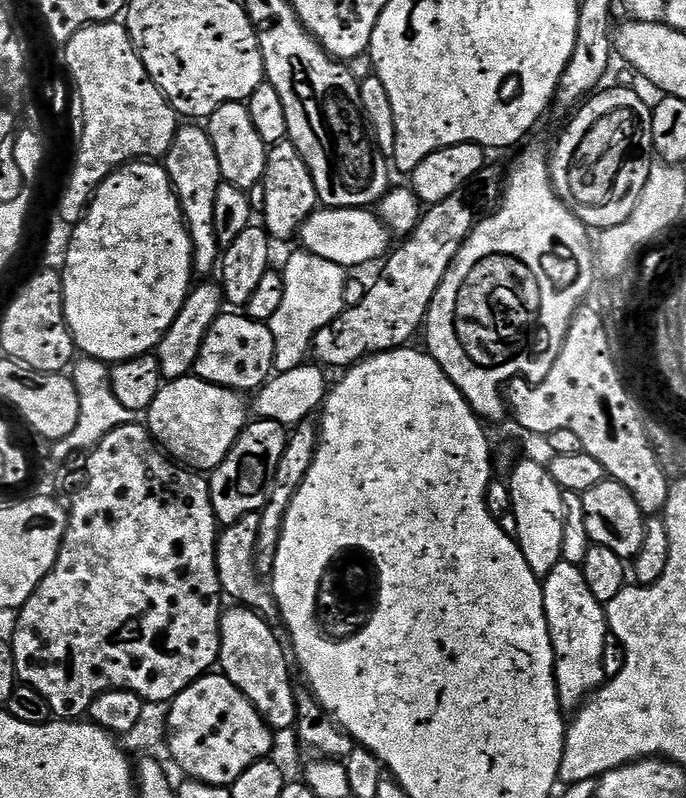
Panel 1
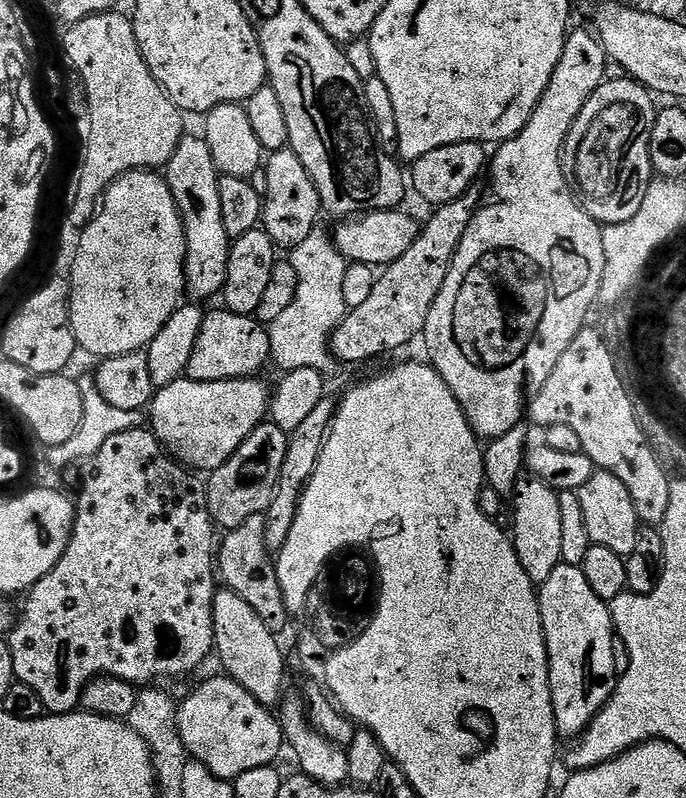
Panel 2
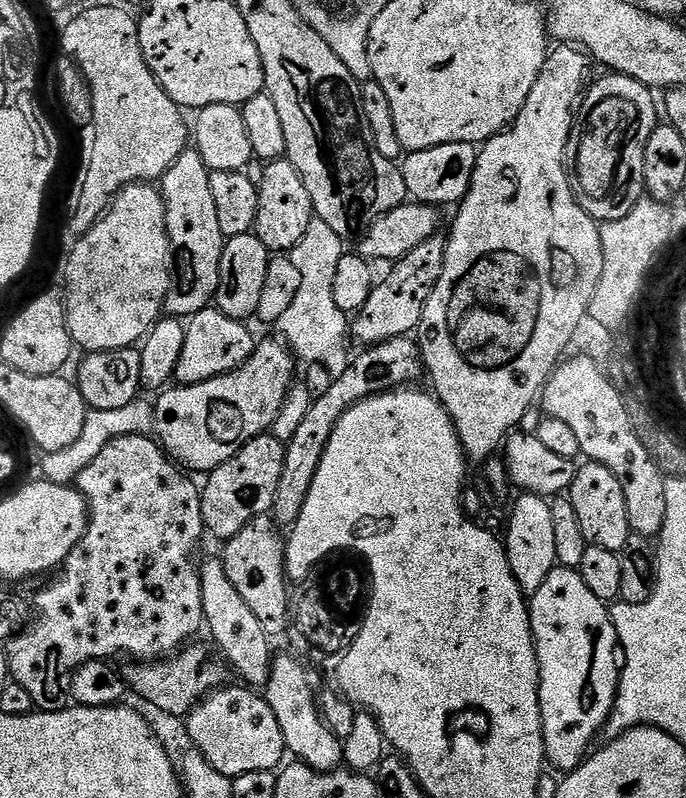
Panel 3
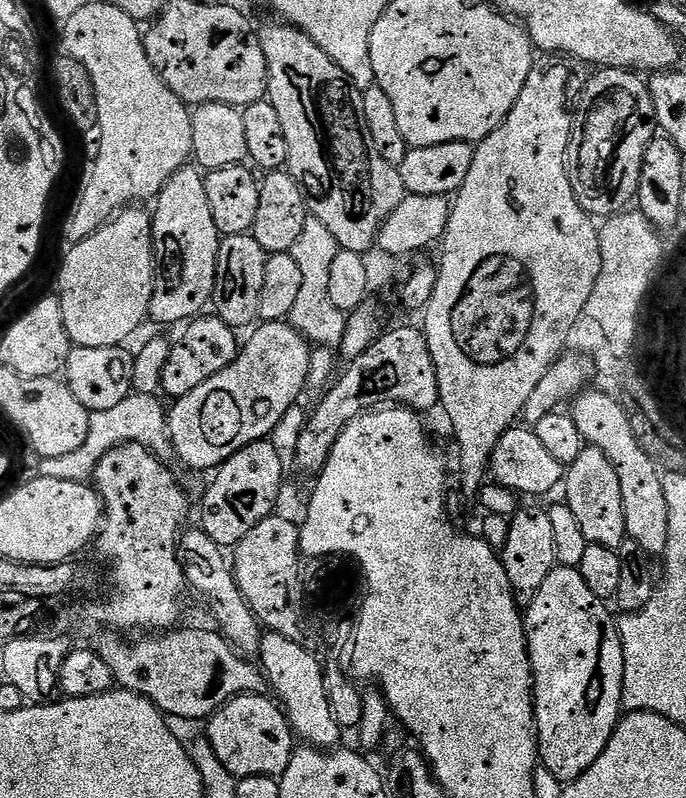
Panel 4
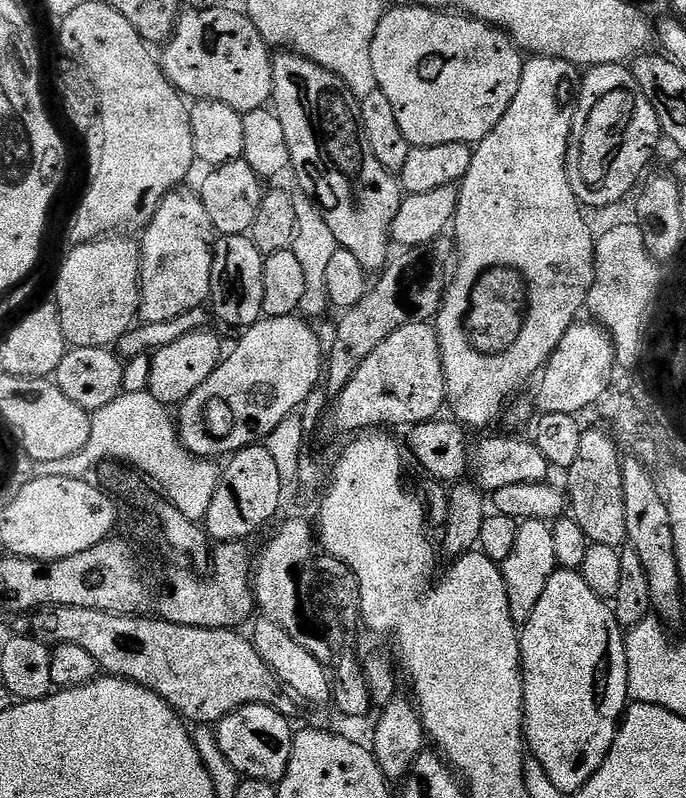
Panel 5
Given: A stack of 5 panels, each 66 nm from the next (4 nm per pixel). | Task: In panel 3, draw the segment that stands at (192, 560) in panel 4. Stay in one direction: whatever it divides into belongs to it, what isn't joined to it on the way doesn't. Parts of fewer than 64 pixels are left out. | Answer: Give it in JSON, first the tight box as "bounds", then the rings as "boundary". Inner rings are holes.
{"bounds":[200,559,274,690],"boundary":[[[223,559],[200,560],[200,585],[202,586],[202,610],[207,631],[212,631],[211,643],[218,649],[219,655],[228,661],[231,671],[241,676],[245,685],[260,690],[270,678],[274,659],[273,641],[262,630],[262,622],[254,618],[250,606],[242,599],[242,594],[234,590],[230,578],[226,578]]]}

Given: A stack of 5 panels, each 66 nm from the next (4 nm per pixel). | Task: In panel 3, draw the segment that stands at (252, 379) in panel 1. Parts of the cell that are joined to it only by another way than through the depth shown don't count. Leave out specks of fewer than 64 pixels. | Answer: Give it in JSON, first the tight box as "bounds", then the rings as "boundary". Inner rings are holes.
{"bounds":[175,306,257,386],"boundary":[[[215,306],[203,308],[196,316],[187,321],[185,341],[182,352],[178,357],[175,372],[175,383],[183,386],[186,384],[201,384],[210,378],[218,378],[235,368],[241,368],[256,349],[257,337],[252,337],[249,325],[243,320],[235,320],[222,314]]]}

